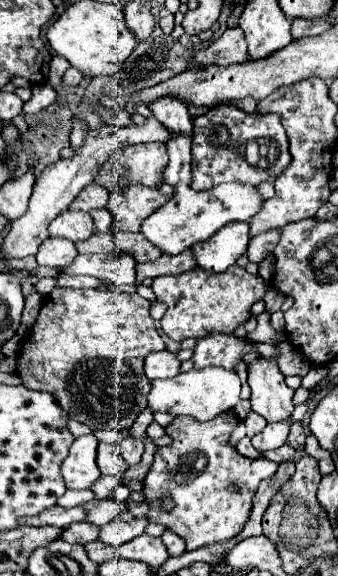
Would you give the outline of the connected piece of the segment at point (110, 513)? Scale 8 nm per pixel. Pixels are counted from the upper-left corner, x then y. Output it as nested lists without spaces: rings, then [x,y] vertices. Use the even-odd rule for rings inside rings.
[[[108,498],[108,500],[90,500],[86,504],[80,504],[86,510],[86,522],[92,522],[96,526],[104,526],[106,522],[110,522],[120,510],[122,504]]]

